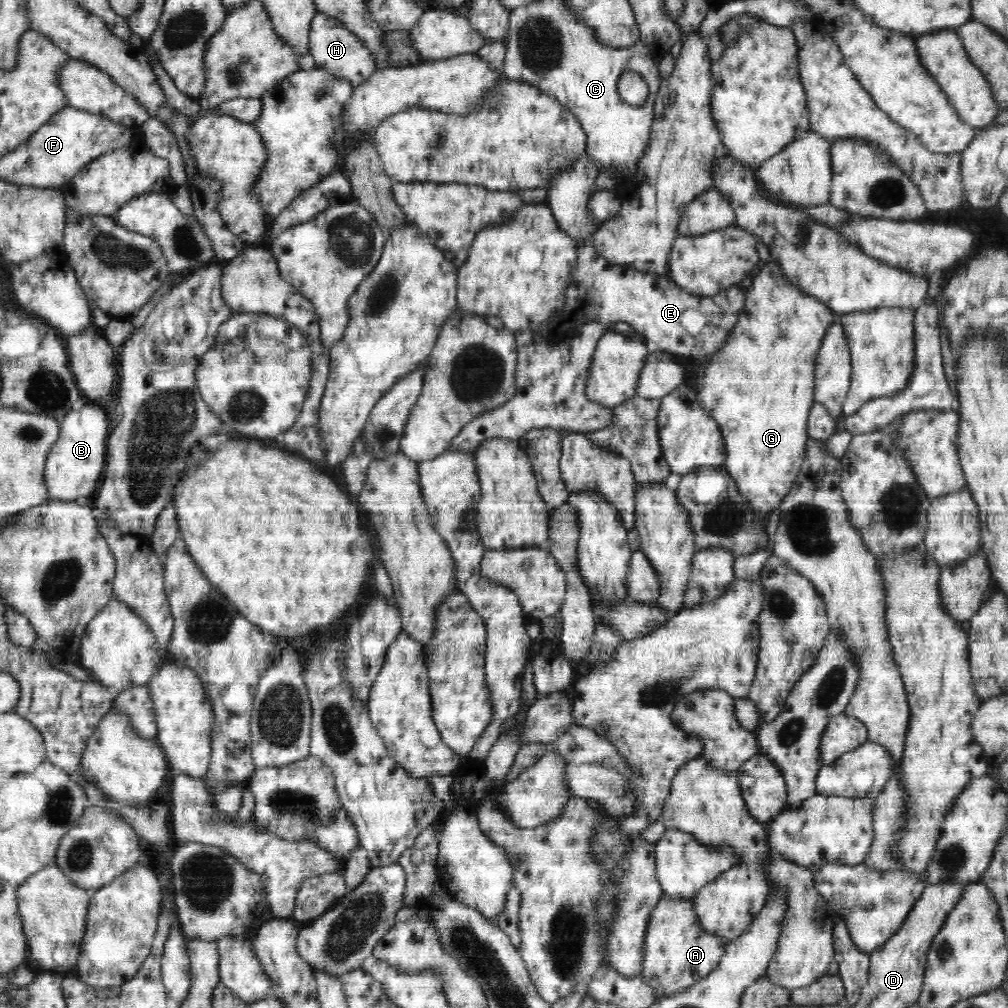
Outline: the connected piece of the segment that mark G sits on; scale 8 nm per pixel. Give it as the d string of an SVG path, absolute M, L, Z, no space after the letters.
M772 260L761 265L748 283L744 308L740 310L736 326L732 328L726 344L710 356L707 364L689 364L688 375L693 375L693 378L688 381L694 382L701 406L720 426L726 445L726 472L749 501L750 509L758 513L758 523L766 525L768 513L791 492L804 462L806 444L810 439L807 421L816 402L816 356L826 331L838 316L827 304L800 291L786 279L778 263Z

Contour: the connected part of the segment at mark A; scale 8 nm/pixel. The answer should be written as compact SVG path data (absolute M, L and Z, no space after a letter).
M663 896L648 920L640 976L658 998L675 995L678 991L686 991L695 986L710 975L720 962L726 945L722 937L708 933L700 925L691 898L672 899Z

